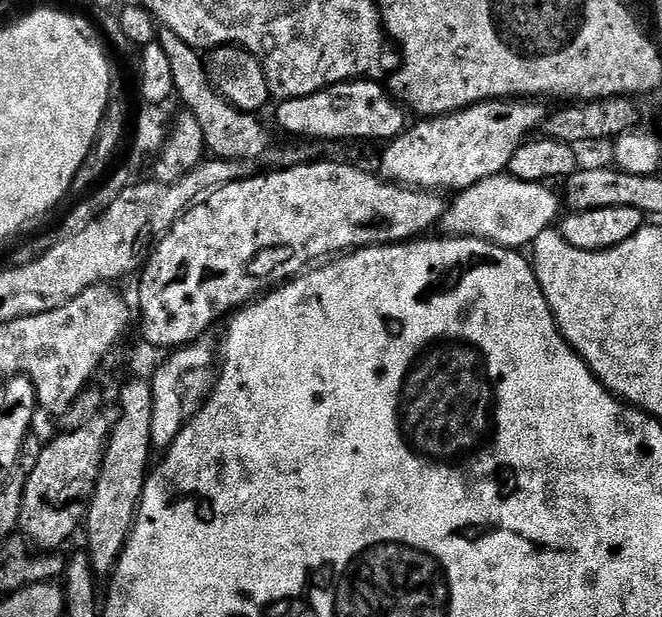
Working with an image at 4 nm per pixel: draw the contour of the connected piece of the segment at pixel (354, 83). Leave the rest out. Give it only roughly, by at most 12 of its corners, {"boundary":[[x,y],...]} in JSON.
{"boundary":[[357,78],[279,101],[292,138],[380,140],[406,130],[387,87]]}

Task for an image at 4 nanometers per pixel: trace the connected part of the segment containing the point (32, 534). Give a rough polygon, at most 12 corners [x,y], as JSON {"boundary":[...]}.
{"boundary":[[112,424],[41,447],[19,531],[52,554],[81,531]]}

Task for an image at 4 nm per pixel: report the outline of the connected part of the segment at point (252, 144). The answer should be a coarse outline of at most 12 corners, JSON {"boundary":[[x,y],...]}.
{"boundary":[[174,30],[158,43],[175,99],[200,124],[218,160],[268,152],[260,116],[229,104],[205,57]]}

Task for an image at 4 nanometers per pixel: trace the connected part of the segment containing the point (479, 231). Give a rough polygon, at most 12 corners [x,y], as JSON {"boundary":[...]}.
{"boundary":[[510,174],[451,197],[438,228],[527,249],[561,215],[547,183]]}

